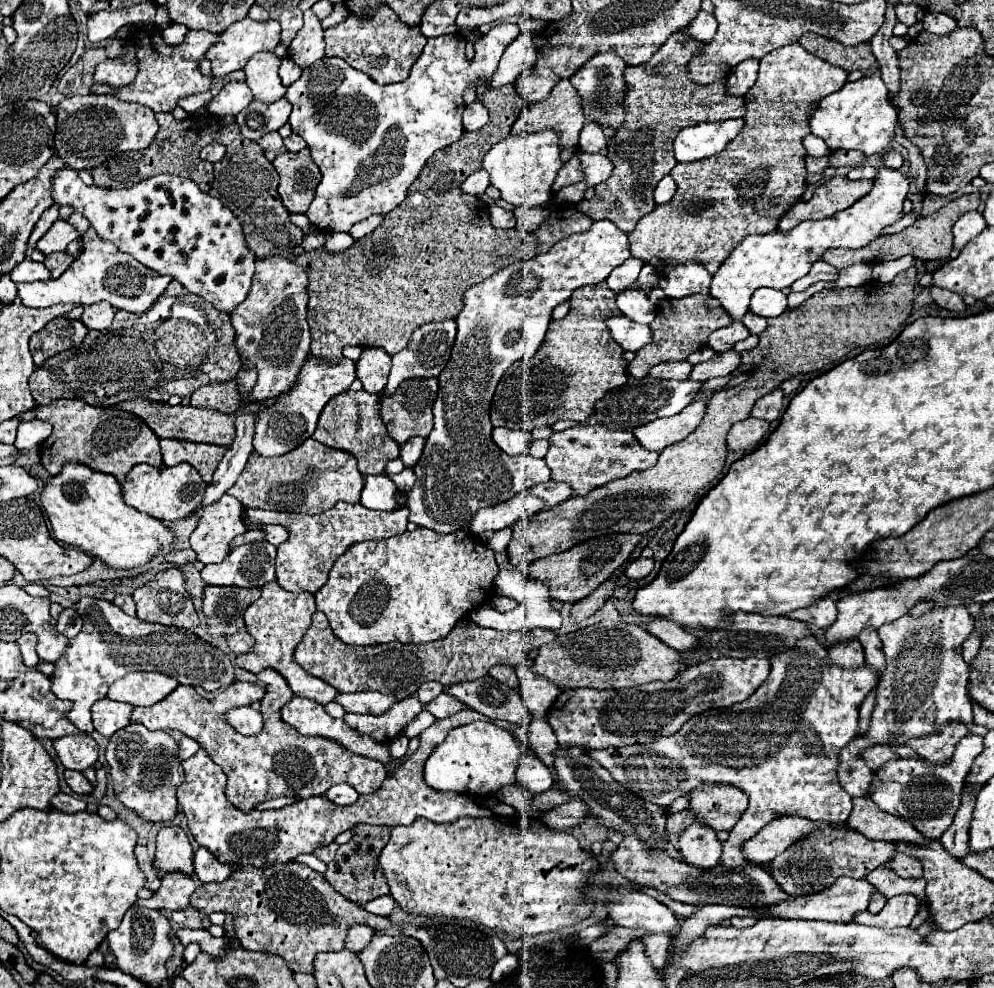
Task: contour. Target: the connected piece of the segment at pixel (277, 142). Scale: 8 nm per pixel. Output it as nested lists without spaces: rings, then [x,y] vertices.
[[[273,131],[273,133],[265,135],[265,137],[261,137],[261,147],[265,151],[269,151],[269,149],[271,151],[279,151],[283,147],[283,139],[281,139],[281,135],[277,131]]]

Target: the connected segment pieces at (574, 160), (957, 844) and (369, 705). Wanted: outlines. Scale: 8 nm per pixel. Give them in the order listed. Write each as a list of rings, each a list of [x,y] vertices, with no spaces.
[[[575,153],[575,155],[573,155],[573,157],[571,157],[563,167],[561,167],[561,171],[559,171],[559,175],[557,175],[557,179],[555,179],[553,187],[551,187],[553,195],[555,195],[557,191],[561,191],[563,187],[567,187],[567,185],[573,185],[573,183],[581,181],[581,177],[585,177],[585,173],[581,173],[579,153]]]
[[[965,789],[961,807],[959,807],[951,827],[939,839],[941,845],[945,845],[945,851],[957,859],[961,859],[961,857],[965,857],[965,853],[969,853],[969,823],[971,823],[973,807],[975,807],[975,797]]]
[[[363,691],[363,693],[341,693],[335,699],[339,705],[345,707],[347,713],[365,713],[365,715],[381,715],[397,703],[395,697],[377,693],[377,691]]]

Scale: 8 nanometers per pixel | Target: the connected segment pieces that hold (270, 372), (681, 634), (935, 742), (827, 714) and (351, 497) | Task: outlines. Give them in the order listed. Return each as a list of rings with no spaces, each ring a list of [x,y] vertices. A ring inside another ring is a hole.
[[[267,255],[263,259],[255,261],[255,275],[253,275],[253,285],[249,289],[247,299],[237,305],[231,323],[235,327],[237,339],[235,345],[239,349],[239,353],[245,353],[245,361],[249,361],[249,367],[255,367],[259,373],[257,385],[251,393],[253,401],[269,401],[273,397],[279,397],[281,393],[289,391],[289,387],[295,383],[297,373],[301,369],[301,365],[305,363],[307,355],[309,355],[309,343],[311,343],[311,335],[309,335],[309,325],[307,325],[307,273],[305,269],[297,267],[293,261],[289,261],[283,255]]]
[[[661,617],[653,619],[651,623],[641,623],[641,627],[645,627],[651,635],[655,635],[657,639],[661,639],[665,645],[677,649],[677,651],[689,651],[695,649],[695,645],[699,643],[699,639],[687,631],[683,631],[675,621],[665,621]]]
[[[945,725],[941,733],[931,733],[929,737],[919,737],[917,741],[911,741],[909,747],[923,759],[931,763],[945,763],[951,759],[955,745],[959,739],[969,735],[969,729],[965,725]]]
[[[803,637],[797,641],[789,653],[781,653],[771,659],[771,673],[765,683],[743,703],[731,707],[709,709],[697,717],[691,717],[675,735],[657,737],[653,743],[629,745],[621,749],[591,749],[589,755],[599,761],[615,781],[621,781],[637,797],[667,807],[673,799],[687,795],[687,779],[711,785],[735,785],[743,789],[749,797],[749,807],[745,815],[737,821],[737,827],[731,829],[729,839],[723,843],[721,865],[739,867],[747,865],[741,855],[741,847],[755,833],[759,833],[769,821],[783,815],[799,815],[815,821],[845,821],[851,813],[851,797],[837,781],[837,755],[839,751],[857,735],[859,707],[863,699],[875,689],[877,673],[865,665],[857,669],[841,669],[839,665],[829,665],[827,649],[819,643],[817,637]],[[675,771],[685,771],[681,779]]]
[[[307,439],[303,445],[281,457],[267,459],[253,451],[237,483],[227,493],[233,495],[243,507],[315,515],[335,507],[337,501],[359,503],[361,489],[363,475],[359,473],[353,455],[325,447],[315,439]]]

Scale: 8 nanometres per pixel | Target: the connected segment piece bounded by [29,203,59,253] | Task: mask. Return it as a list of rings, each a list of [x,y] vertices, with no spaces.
[[[53,203],[43,215],[41,215],[41,219],[37,221],[37,225],[35,225],[35,229],[33,229],[33,233],[31,233],[31,237],[29,237],[29,253],[35,249],[35,245],[37,245],[37,241],[45,235],[45,231],[55,223],[59,219],[59,205],[57,203]]]

